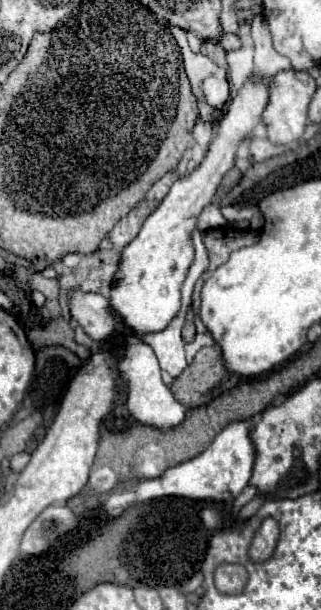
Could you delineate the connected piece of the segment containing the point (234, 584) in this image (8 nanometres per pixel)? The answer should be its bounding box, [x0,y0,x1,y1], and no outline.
[216,565,246,593]

